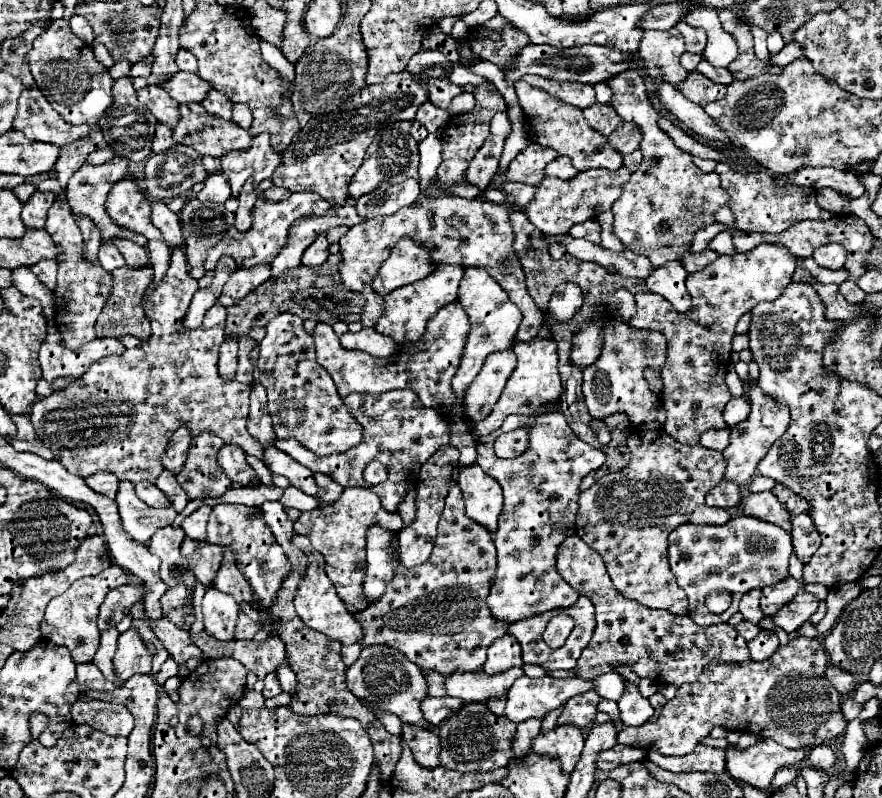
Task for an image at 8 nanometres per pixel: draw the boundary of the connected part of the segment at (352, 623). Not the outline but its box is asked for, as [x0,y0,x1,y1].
[292,536,362,644]

